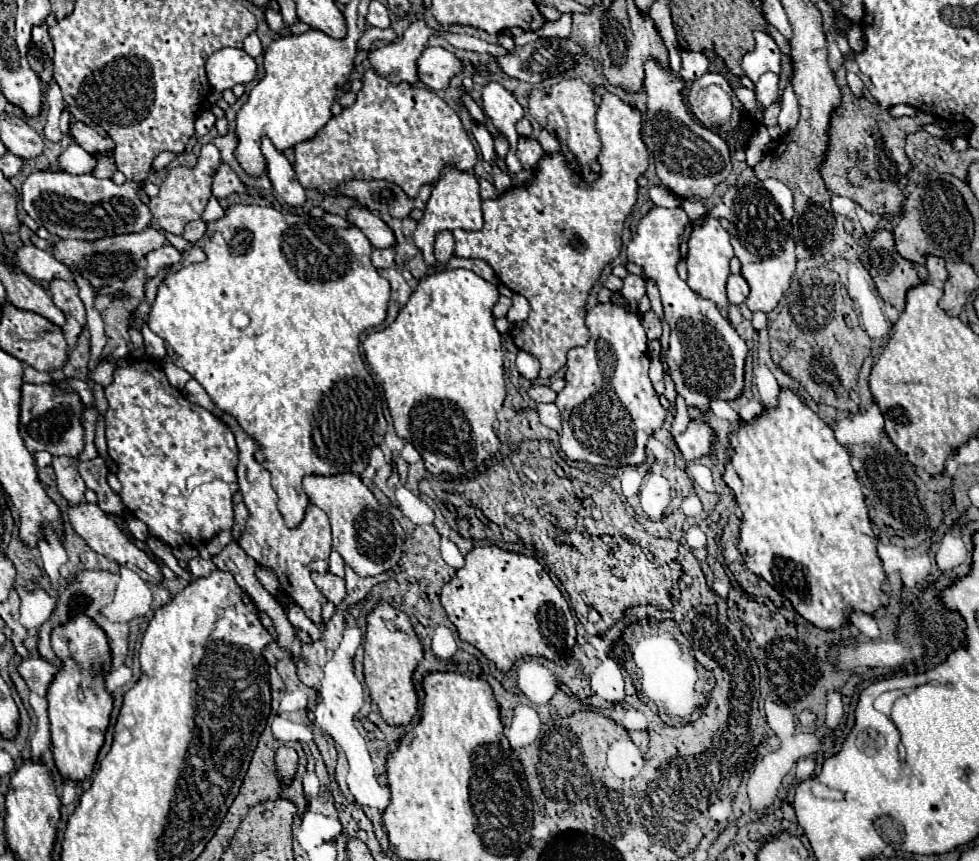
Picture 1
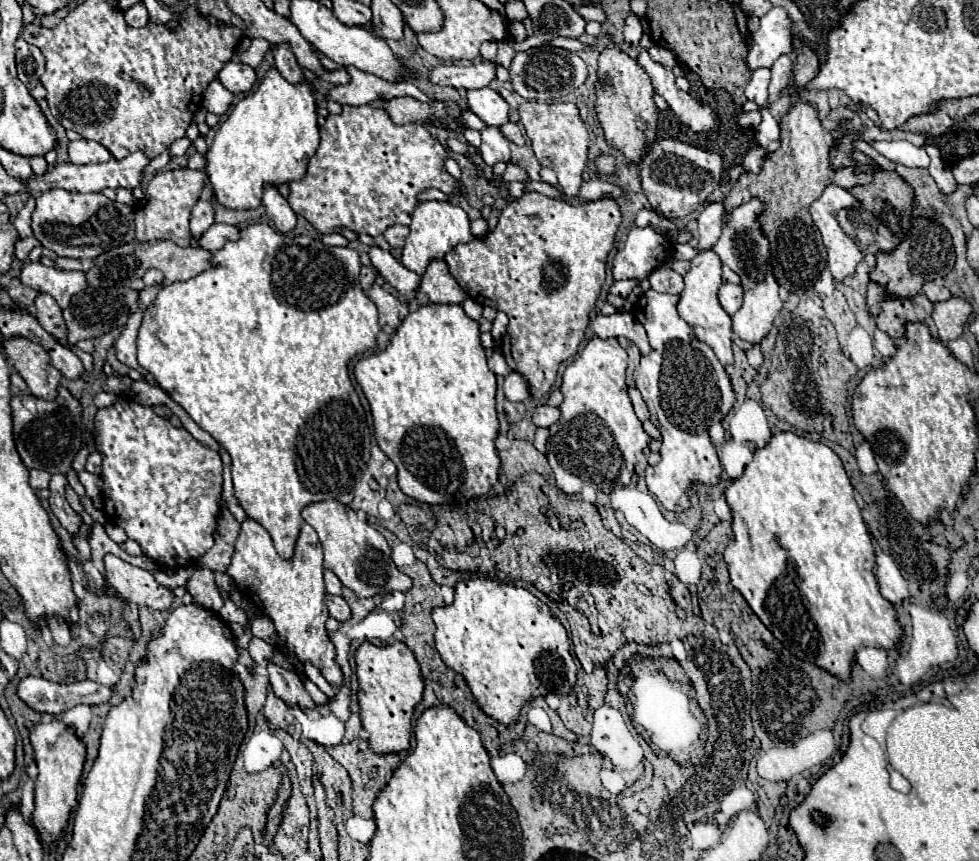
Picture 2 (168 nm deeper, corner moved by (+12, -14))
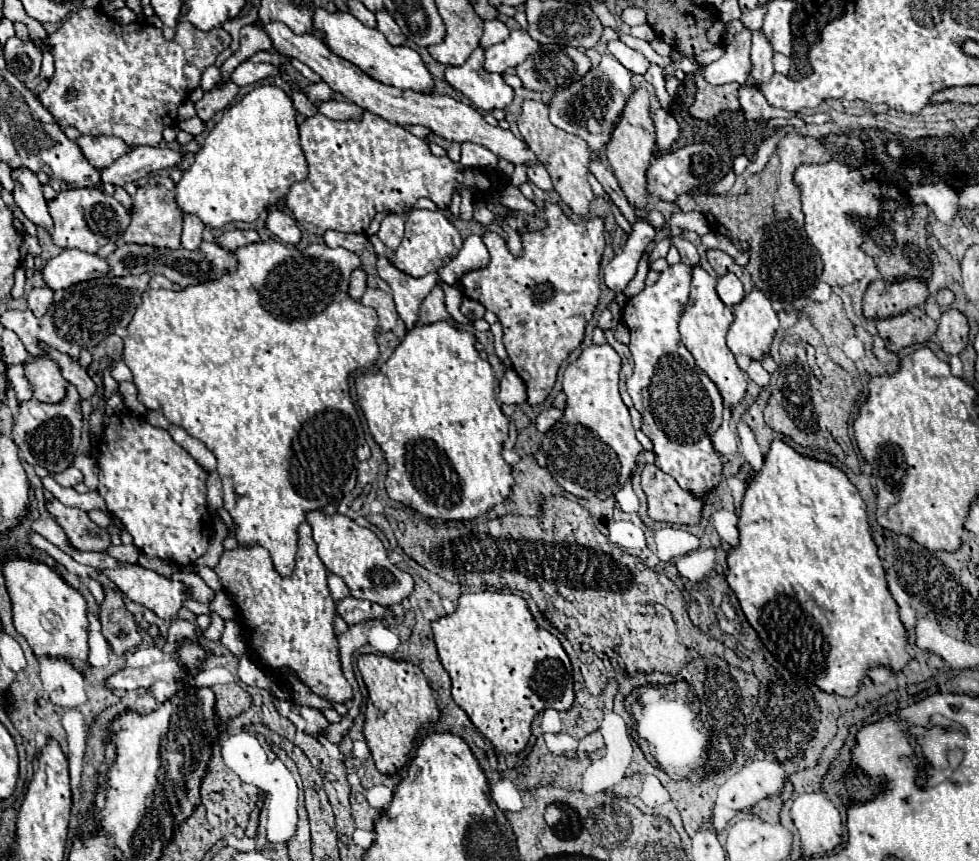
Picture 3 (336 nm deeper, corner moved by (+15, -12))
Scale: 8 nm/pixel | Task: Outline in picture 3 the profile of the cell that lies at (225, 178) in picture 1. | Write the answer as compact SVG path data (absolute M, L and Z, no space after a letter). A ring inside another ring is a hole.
M185 216L183 218L183 234L181 234L181 246L187 250L199 250L199 244L203 242L203 230L199 218Z

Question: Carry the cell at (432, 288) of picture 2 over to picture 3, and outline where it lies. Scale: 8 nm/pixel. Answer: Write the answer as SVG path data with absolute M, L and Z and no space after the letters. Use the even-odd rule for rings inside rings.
M439 286L431 290L431 294L421 304L419 312L419 324L435 324L441 320L451 320L451 314L445 308L445 294Z

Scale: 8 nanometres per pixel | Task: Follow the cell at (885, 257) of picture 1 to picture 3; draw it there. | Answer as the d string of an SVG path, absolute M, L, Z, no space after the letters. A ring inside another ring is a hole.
M921 308L899 314L897 318L885 318L877 322L877 332L885 340L887 350L899 352L911 344L923 344L937 332L935 320L931 320Z

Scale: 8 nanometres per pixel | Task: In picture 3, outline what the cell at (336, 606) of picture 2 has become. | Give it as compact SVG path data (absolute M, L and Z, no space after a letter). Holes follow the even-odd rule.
M345 598L341 602L337 602L337 612L343 616L343 620L351 626L351 624L363 624L367 620L383 620L387 616L387 608L367 602L367 600L359 600L359 598Z

